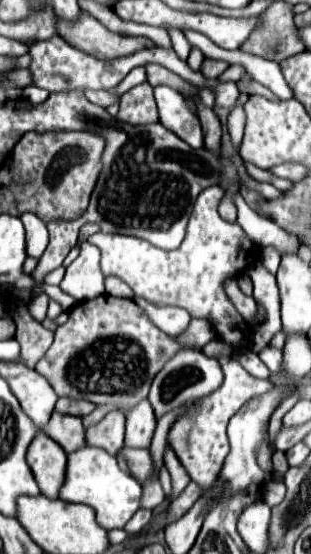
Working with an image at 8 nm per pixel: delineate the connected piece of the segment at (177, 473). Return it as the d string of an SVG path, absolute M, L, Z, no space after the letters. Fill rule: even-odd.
M166 448L166 452L164 452L164 464L166 464L166 468L170 470L170 476L172 476L172 496L170 496L170 500L174 500L190 484L190 478L186 474L186 470L182 468L182 464L178 462L176 454L170 448Z

